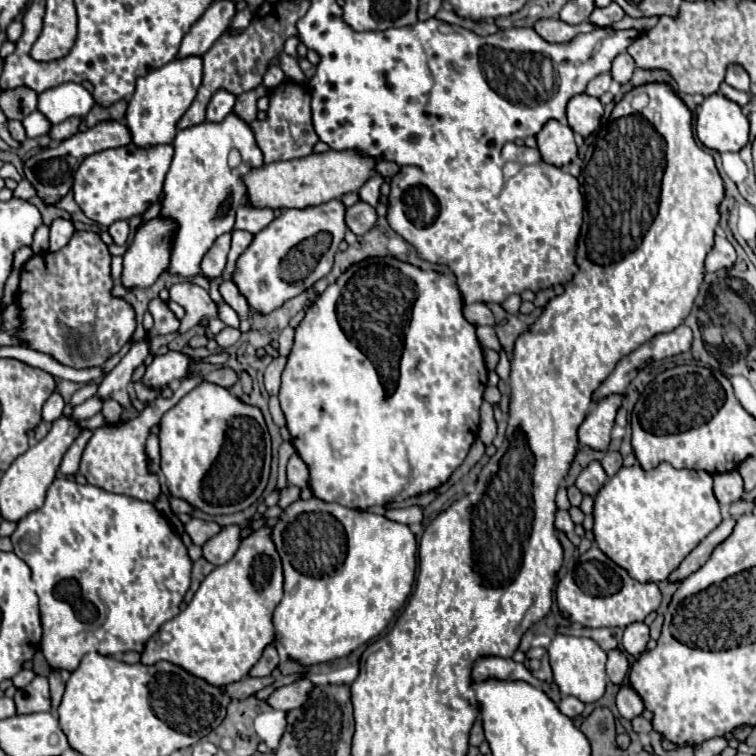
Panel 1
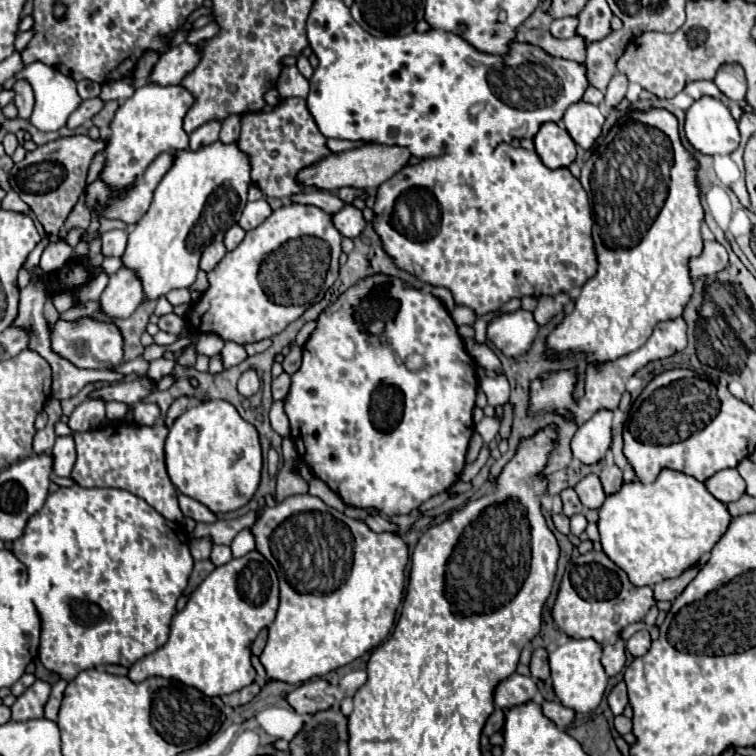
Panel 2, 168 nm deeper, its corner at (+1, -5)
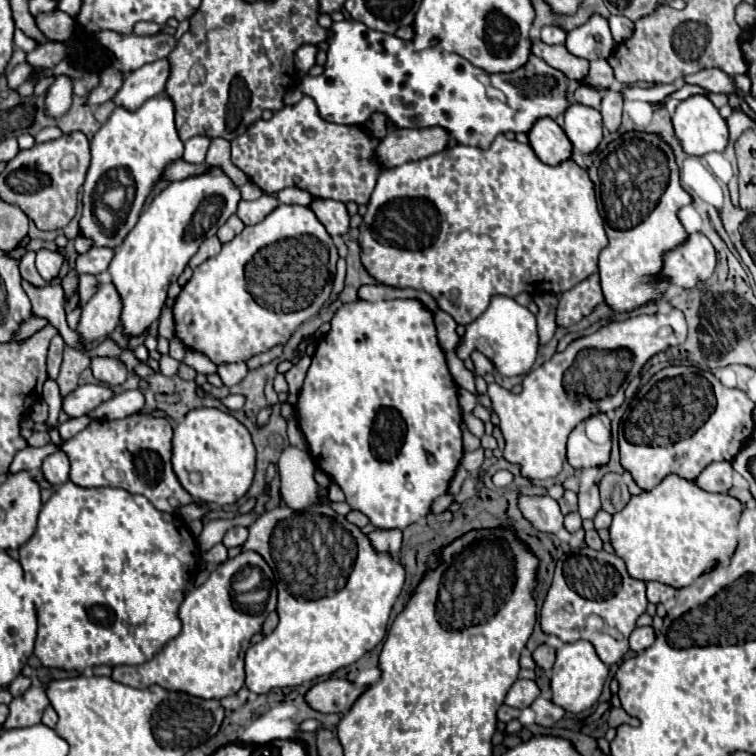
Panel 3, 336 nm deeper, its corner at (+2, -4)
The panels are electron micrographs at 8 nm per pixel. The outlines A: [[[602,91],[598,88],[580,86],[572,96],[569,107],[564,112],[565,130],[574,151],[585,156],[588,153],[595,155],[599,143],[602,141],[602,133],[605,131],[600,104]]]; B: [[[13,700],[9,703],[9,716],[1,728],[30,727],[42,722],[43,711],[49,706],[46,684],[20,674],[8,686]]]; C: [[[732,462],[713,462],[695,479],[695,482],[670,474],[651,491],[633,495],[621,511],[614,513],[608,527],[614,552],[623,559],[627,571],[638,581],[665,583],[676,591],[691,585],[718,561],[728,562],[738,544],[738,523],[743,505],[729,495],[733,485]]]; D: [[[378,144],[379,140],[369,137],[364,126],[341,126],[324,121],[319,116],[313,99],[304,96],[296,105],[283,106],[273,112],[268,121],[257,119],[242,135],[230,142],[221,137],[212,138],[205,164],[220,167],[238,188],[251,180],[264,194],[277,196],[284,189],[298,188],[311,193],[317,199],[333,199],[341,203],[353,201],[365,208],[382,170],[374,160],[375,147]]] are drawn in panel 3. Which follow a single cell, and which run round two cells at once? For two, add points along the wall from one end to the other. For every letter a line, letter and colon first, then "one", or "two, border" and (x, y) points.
A: two, border (571, 100), (585, 104), (599, 110)
B: two, border (33, 679), (21, 694), (13, 698)
C: two, border (694, 482), (708, 492), (728, 494)
D: two, border (230, 142), (231, 161), (250, 179)

